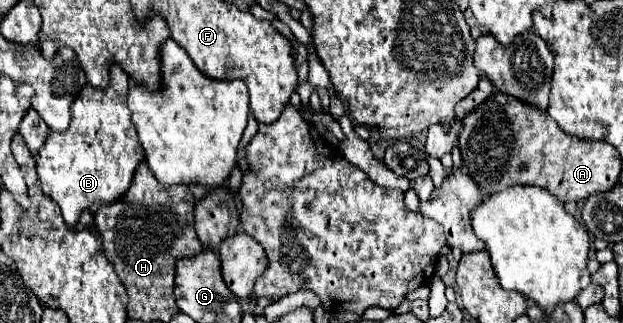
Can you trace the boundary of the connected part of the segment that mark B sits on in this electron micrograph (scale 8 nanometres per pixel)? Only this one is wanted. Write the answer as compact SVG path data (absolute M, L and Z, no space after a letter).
M114 65L110 69L108 89L94 89L92 85L86 85L76 97L76 101L72 103L70 127L64 133L50 131L42 151L36 157L36 171L42 183L42 191L60 205L62 217L66 225L70 227L78 223L82 211L94 211L98 207L104 207L122 199L122 195L128 191L132 183L138 163L144 161L138 135L134 131L134 125L130 123L130 109L126 107L126 95L128 95L128 75L122 71L122 67Z

